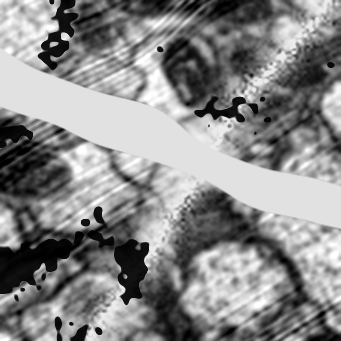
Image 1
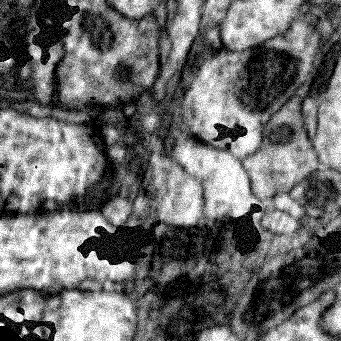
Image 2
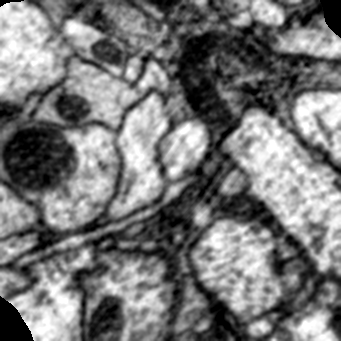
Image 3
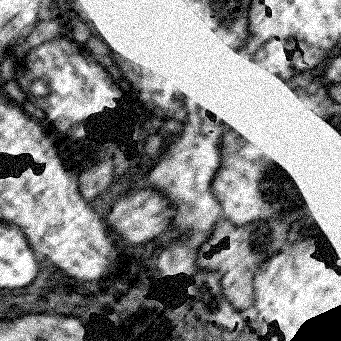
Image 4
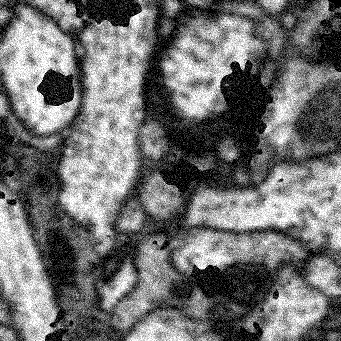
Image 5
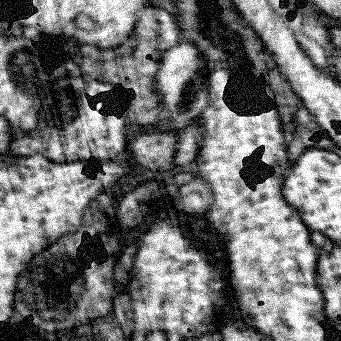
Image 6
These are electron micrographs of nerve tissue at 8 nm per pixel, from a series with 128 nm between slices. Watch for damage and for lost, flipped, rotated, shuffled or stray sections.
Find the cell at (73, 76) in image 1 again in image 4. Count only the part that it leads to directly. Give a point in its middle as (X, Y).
(241, 254)

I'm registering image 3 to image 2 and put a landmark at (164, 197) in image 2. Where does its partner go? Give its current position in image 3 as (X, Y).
(200, 159)

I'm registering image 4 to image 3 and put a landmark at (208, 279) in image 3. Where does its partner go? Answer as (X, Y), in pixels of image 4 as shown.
(96, 73)

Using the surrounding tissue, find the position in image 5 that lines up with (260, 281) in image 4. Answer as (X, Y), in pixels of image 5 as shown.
(150, 322)

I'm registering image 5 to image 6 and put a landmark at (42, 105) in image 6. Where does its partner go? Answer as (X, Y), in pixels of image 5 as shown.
(266, 285)

